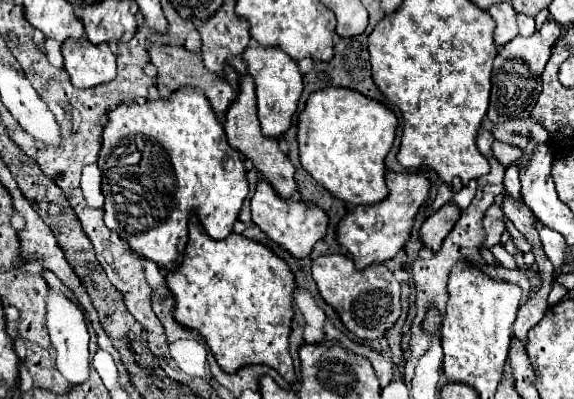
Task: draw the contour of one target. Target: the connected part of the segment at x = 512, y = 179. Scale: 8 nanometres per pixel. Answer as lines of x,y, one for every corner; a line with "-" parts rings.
516,165
506,167
504,189
512,195
512,199
520,199
520,171
516,169

